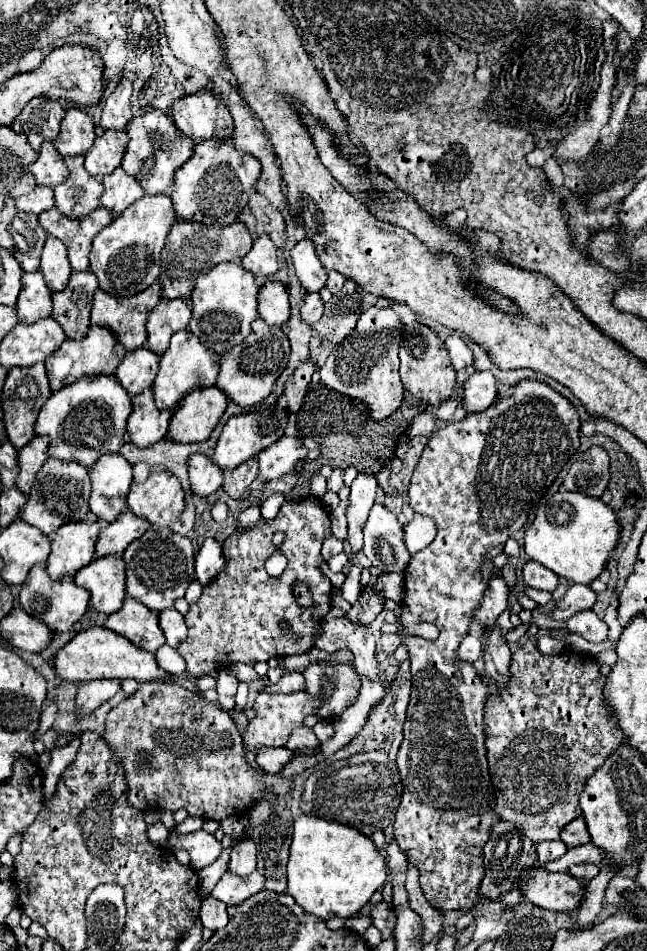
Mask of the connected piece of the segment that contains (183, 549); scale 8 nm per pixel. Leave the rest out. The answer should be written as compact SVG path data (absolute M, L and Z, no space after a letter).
M147 529L143 537L135 539L123 553L127 567L127 595L149 607L151 611L163 611L173 607L177 597L185 595L185 589L195 579L195 549L189 537L173 533L169 529Z

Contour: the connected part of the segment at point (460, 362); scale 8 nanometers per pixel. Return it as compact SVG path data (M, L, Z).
M453 333L453 335L449 335L449 337L445 339L445 349L447 349L449 357L451 357L451 365L453 365L457 371L473 363L473 353L471 353L469 345L467 345L467 343L463 341L463 337L459 337L457 333Z

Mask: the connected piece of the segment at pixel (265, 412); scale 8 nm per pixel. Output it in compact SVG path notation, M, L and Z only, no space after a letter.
M283 397L269 409L261 409L261 411L253 411L253 413L247 413L247 415L235 415L227 421L227 425L223 427L221 431L221 437L217 441L217 447L215 447L215 453L211 457L211 461L221 469L221 471L227 471L227 469L235 469L239 467L243 461L255 457L259 451L263 451L265 447L269 447L271 443L275 443L281 435L283 435L283 429L287 425L287 411L283 407Z

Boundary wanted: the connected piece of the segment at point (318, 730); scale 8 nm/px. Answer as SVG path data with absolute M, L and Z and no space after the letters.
M319 721L315 727L313 727L315 735L319 741L327 741L335 735L335 729L333 729L333 721Z

